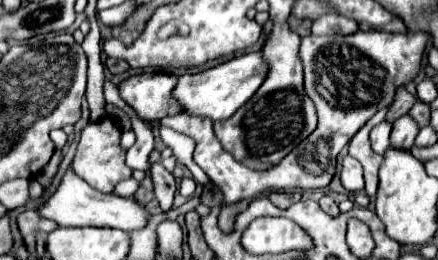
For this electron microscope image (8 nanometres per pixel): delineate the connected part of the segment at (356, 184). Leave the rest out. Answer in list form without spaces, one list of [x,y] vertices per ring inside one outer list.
[[[345,156],[343,158],[343,170],[341,170],[341,182],[345,186],[345,190],[349,192],[359,192],[363,190],[365,182],[363,182],[363,168],[361,164],[351,158],[351,156]]]

